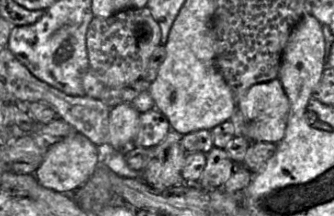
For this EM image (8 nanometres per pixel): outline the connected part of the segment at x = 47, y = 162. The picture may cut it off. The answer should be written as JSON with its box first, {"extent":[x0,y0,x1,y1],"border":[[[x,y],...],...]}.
{"extent":[34,131,99,194],"border":[[[74,131],[62,141],[48,148],[34,176],[39,185],[47,189],[62,194],[73,193],[90,179],[99,165],[99,148],[87,137]]]}

